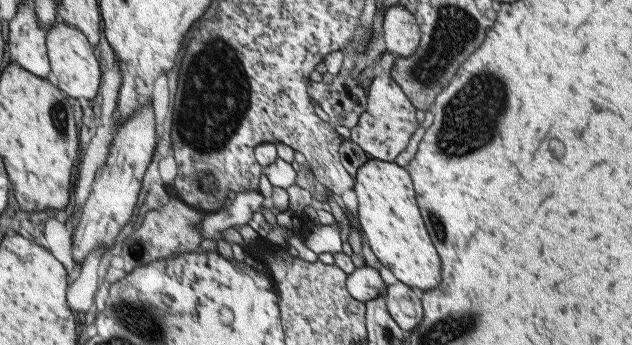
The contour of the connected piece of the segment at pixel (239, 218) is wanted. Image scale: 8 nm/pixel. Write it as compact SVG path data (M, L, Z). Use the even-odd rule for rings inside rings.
M257 190L237 193L232 205L225 208L227 212L229 212L229 218L227 218L223 224L229 226L229 228L247 226L247 224L251 224L253 216L255 216L257 211L260 211L262 205L265 204L268 204L267 198Z

